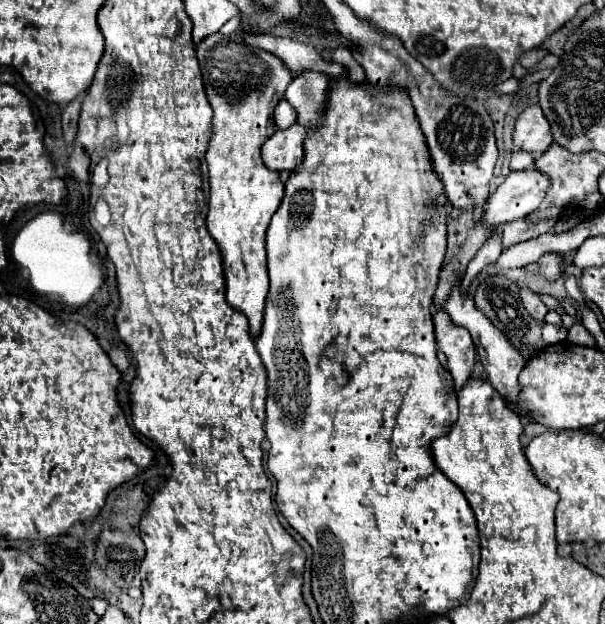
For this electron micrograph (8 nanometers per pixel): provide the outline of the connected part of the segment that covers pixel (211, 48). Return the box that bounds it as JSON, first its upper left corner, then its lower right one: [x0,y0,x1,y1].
[197,35,293,339]

